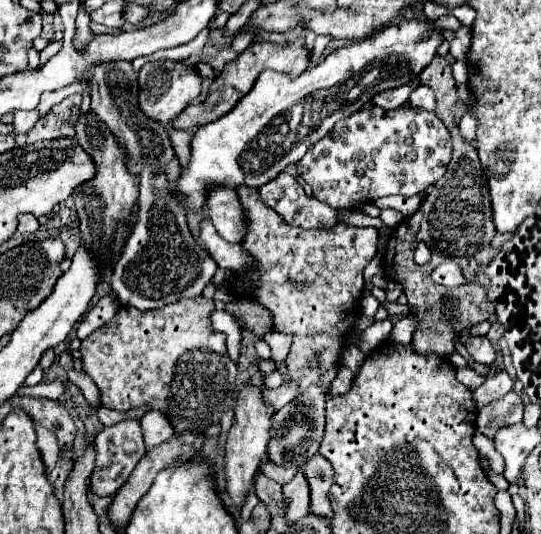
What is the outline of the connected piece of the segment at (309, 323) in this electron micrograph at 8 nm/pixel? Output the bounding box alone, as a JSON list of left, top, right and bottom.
[228,187,378,393]

